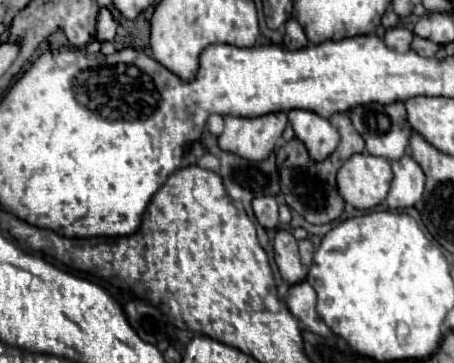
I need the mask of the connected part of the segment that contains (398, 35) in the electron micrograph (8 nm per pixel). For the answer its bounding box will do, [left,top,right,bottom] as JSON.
[383,27,413,53]

